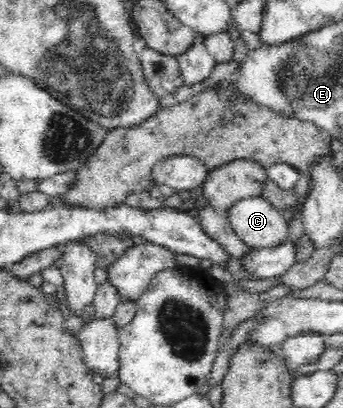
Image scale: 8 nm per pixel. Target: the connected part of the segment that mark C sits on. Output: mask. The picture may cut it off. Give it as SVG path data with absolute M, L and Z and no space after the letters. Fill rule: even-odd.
M252 196L234 202L228 219L235 233L252 247L270 247L285 242L289 222L272 202L263 196Z

